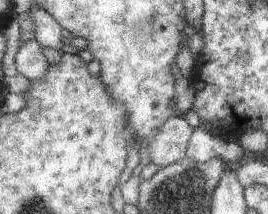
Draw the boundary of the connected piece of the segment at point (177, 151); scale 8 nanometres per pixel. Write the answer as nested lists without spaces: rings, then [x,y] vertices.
[[[180,114],[169,119],[150,142],[149,150],[153,162],[161,167],[168,167],[185,160],[195,131]]]

